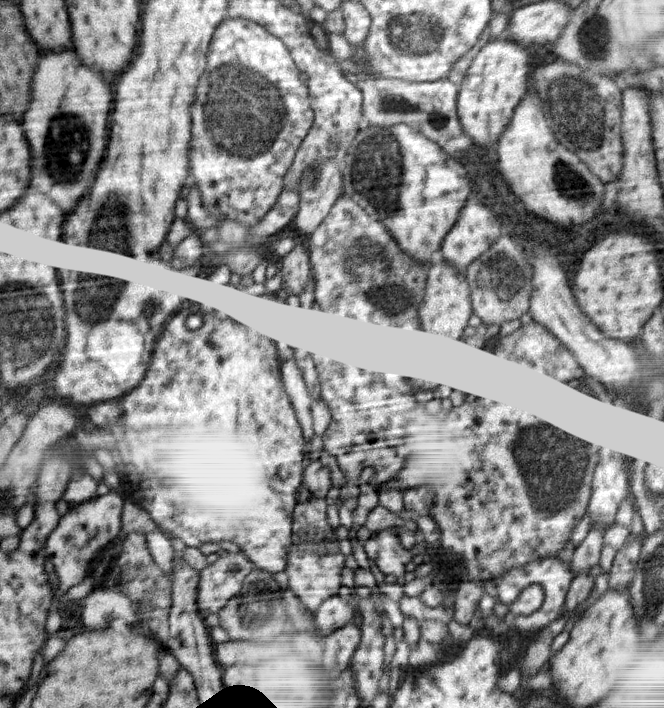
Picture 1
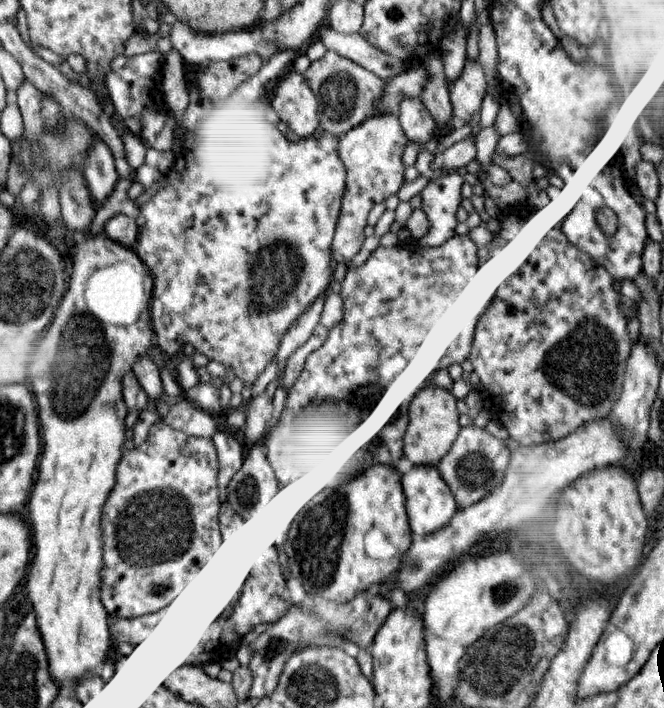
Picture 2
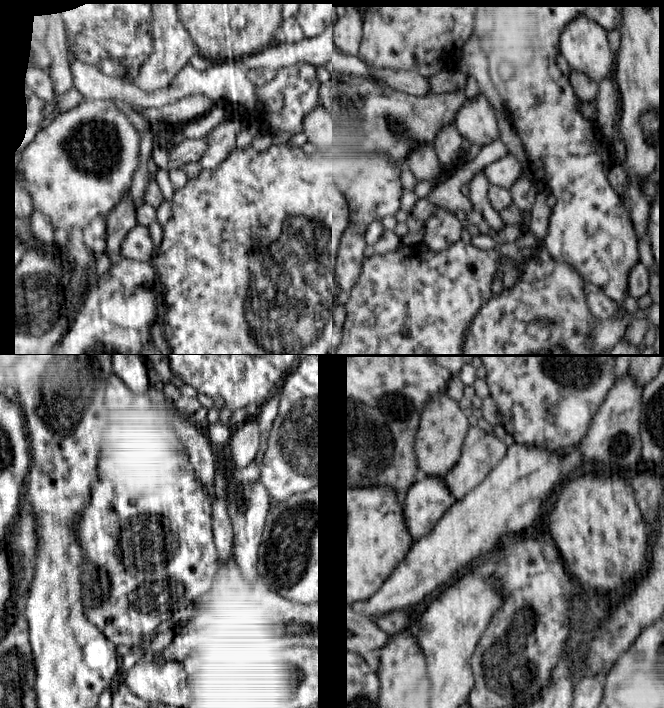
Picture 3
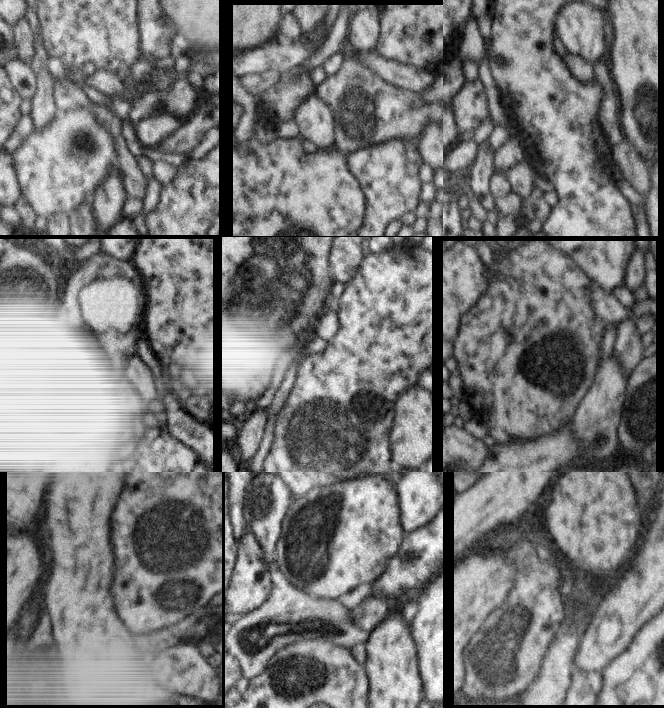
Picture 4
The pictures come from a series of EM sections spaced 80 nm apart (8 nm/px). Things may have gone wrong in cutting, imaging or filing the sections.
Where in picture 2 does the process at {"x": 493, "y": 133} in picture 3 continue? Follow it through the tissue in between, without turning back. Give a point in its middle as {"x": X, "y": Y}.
{"x": 465, "y": 94}

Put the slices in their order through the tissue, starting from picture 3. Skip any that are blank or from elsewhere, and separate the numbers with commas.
3, 4, 2, 1

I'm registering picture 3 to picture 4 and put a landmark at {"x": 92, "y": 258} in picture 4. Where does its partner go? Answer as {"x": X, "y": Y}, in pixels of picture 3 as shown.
{"x": 115, "y": 260}

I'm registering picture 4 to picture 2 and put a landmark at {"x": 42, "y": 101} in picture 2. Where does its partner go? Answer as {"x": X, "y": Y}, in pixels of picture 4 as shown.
{"x": 55, "y": 114}

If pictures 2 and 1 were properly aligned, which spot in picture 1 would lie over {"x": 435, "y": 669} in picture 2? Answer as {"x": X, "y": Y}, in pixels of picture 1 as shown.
{"x": 527, "y": 85}

